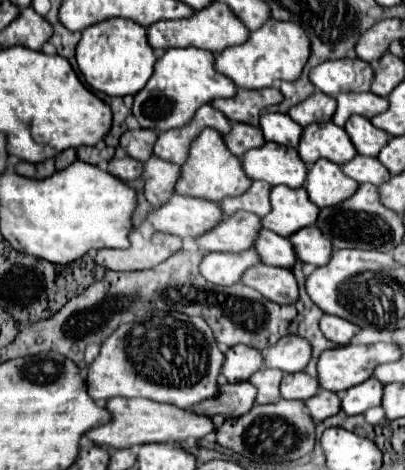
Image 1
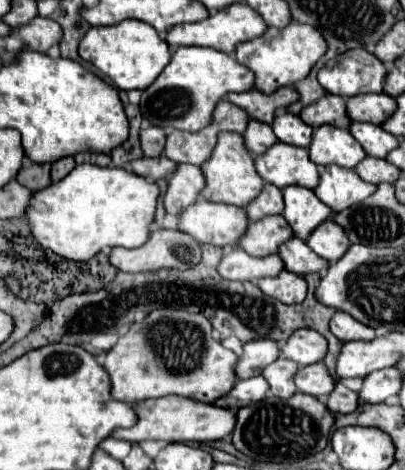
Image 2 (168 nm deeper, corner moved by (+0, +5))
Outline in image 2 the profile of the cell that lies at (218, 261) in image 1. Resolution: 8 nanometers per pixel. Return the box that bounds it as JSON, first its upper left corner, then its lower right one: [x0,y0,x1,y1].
[217,247,285,283]

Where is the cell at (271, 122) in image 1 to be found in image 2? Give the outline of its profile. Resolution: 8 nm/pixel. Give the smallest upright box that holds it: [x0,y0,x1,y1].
[271,111,313,147]

